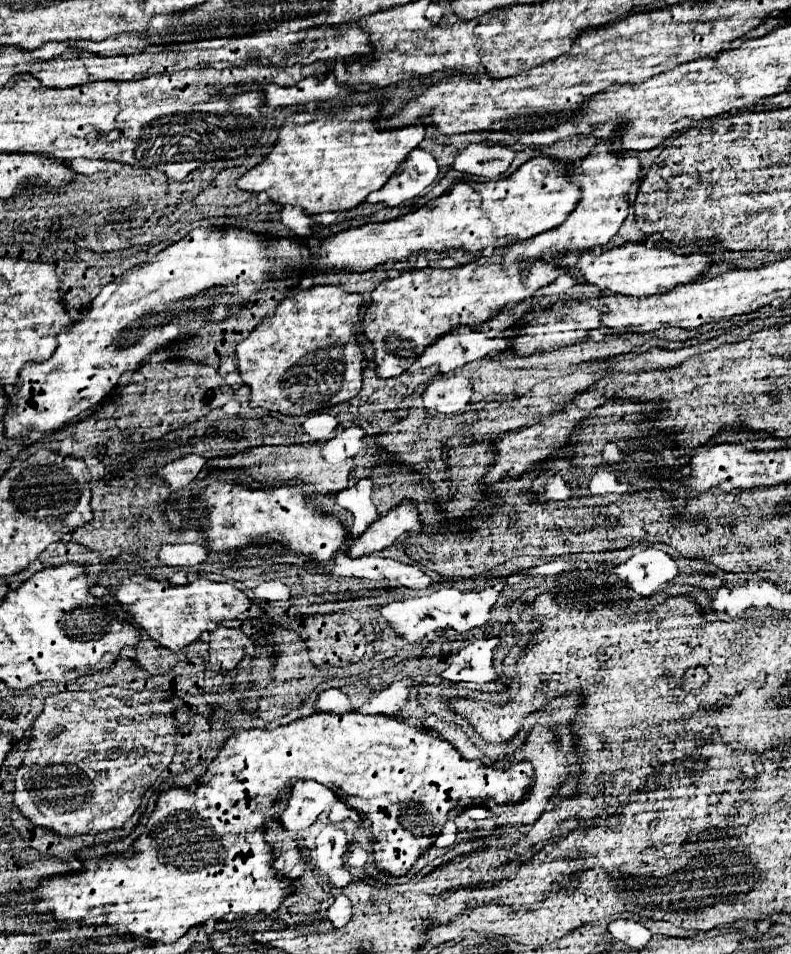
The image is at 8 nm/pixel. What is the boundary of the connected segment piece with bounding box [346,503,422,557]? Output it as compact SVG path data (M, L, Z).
M402 503L400 507L390 509L384 517L376 519L358 539L350 541L348 555L350 557L364 557L384 547L392 545L402 533L418 533L420 531L420 515L412 503Z

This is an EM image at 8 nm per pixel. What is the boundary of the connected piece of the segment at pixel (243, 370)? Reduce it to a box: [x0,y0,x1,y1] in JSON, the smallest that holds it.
[236,285,364,415]

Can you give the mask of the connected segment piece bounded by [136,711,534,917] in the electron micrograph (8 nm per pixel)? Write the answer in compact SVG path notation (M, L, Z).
M358 711L354 713L344 713L344 715L336 715L336 713L316 713L316 715L310 715L310 717L304 717L304 719L298 719L290 725L284 725L284 727L276 727L272 731L266 731L266 729L250 729L250 731L238 731L234 737L228 739L228 743L222 745L218 757L210 763L208 767L208 773L206 773L206 781L198 785L198 791L196 795L190 791L190 789L180 789L180 787L174 787L174 789L168 789L166 793L160 795L158 803L156 803L156 809L154 813L150 815L148 819L148 825L146 825L146 831L144 835L136 841L136 853L142 857L142 855L186 855L186 857L192 857L192 859L204 859L208 861L210 865L218 867L216 871L216 877L220 877L220 889L222 893L218 893L218 899L230 899L230 917L242 917L242 915L256 915L256 913L262 913L262 915L270 915L274 913L280 905L282 905L282 895L286 895L286 891L282 891L282 887L290 887L290 881L278 873L274 869L274 849L272 845L268 845L268 841L264 839L264 831L266 831L266 821L268 819L280 819L280 799L286 795L286 789L292 787L292 783L296 783L298 779L312 779L312 781L318 781L322 785L326 785L336 797L348 797L352 795L356 801L354 801L354 811L358 811L362 817L368 817L370 823L382 823L382 819L388 821L388 813L384 813L388 807L392 805L402 805L402 807L416 807L418 809L418 821L414 823L414 829L420 829L420 831L414 831L416 835L440 835L444 823L448 821L448 811L452 811L452 807L472 807L472 805L484 805L488 799L494 799L498 805L506 805L506 803L518 803L524 799L526 791L534 785L534 767L524 761L524 763L518 763L518 765L512 765L510 769L496 769L496 767L488 767L484 765L482 761L468 761L464 759L458 749L440 739L440 737L434 737L430 731L418 731L414 729L412 725L406 725L404 721L398 721L394 717L386 717L386 715L362 715Z

